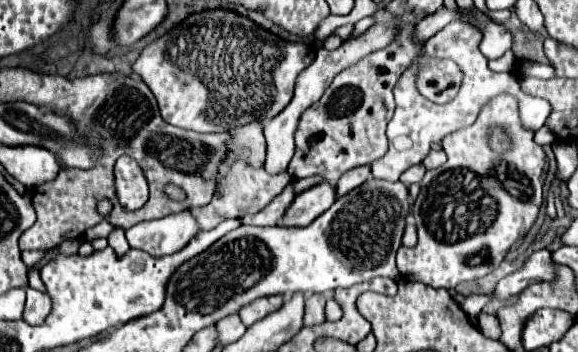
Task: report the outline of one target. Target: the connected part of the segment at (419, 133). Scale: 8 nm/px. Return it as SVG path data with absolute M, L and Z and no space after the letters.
M453 20L449 22L443 30L439 30L433 38L429 38L425 42L425 46L421 48L421 52L425 56L447 56L451 58L463 72L463 82L461 88L457 92L457 96L447 102L447 104L435 104L431 100L427 100L425 96L419 94L417 86L415 86L415 78L419 72L419 64L411 64L399 78L397 86L393 88L395 94L395 114L387 126L387 139L389 148L387 154L375 162L371 162L371 172L375 178L381 180L399 180L399 176L409 168L415 166L419 162L423 162L423 158L429 154L431 144L441 144L441 140L465 126L471 126L477 120L477 114L481 110L481 106L491 100L491 96L497 96L499 92L515 92L517 100L519 100L519 114L521 114L521 122L525 128L531 130L539 130L545 120L551 114L551 106L547 104L547 100L543 98L535 98L525 94L519 88L517 80L511 80L509 74L495 74L487 68L487 58L479 52L479 42L481 42L481 32L463 22L463 20Z

